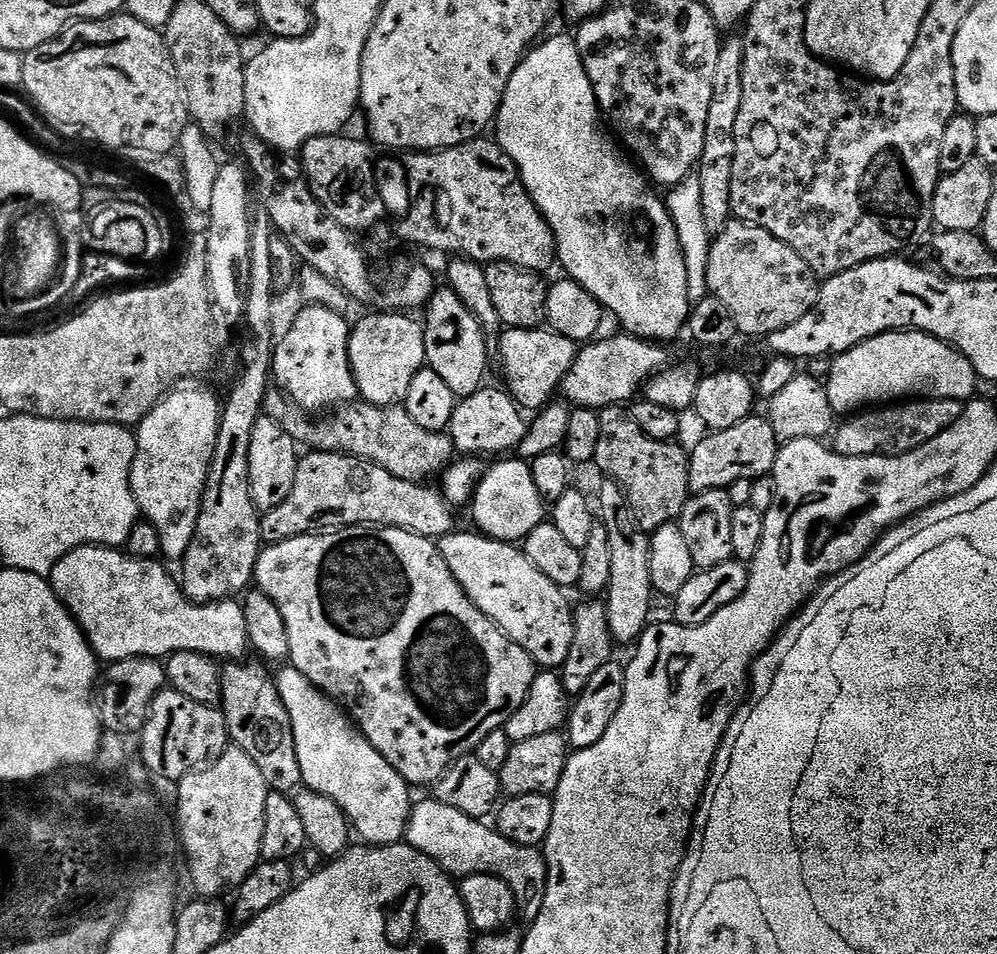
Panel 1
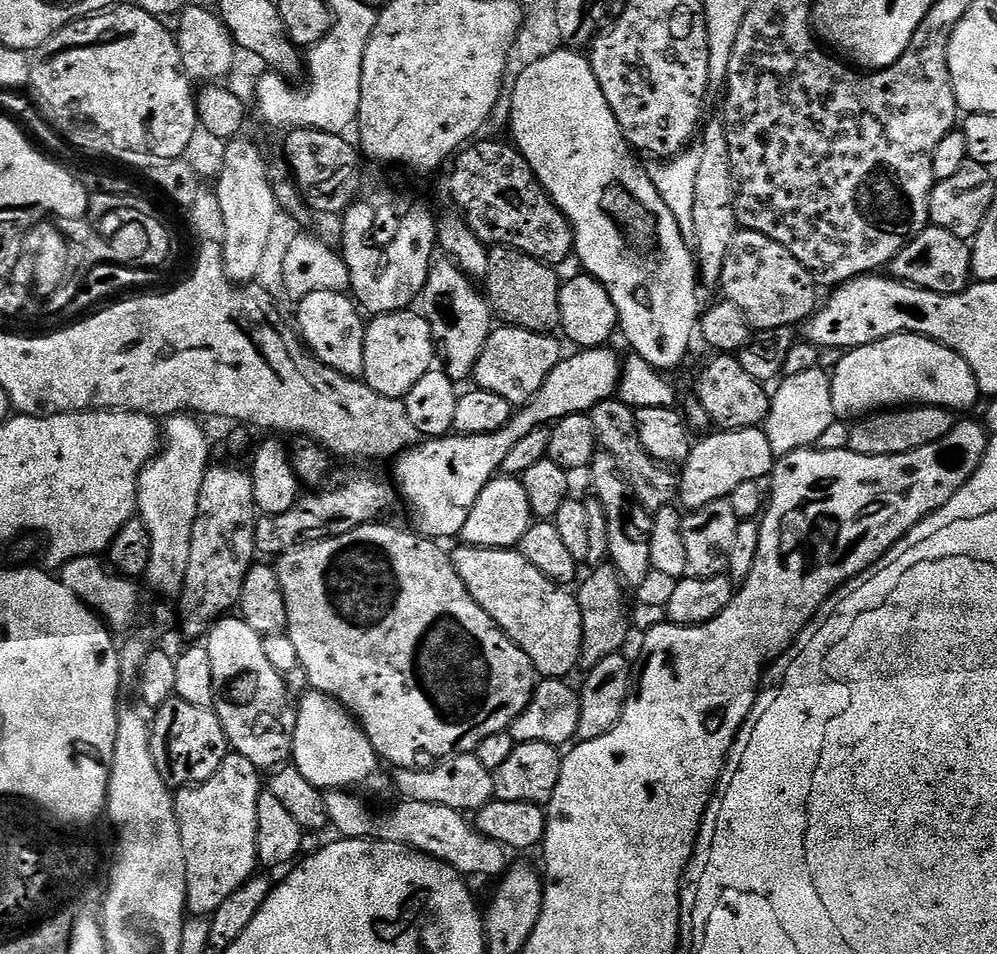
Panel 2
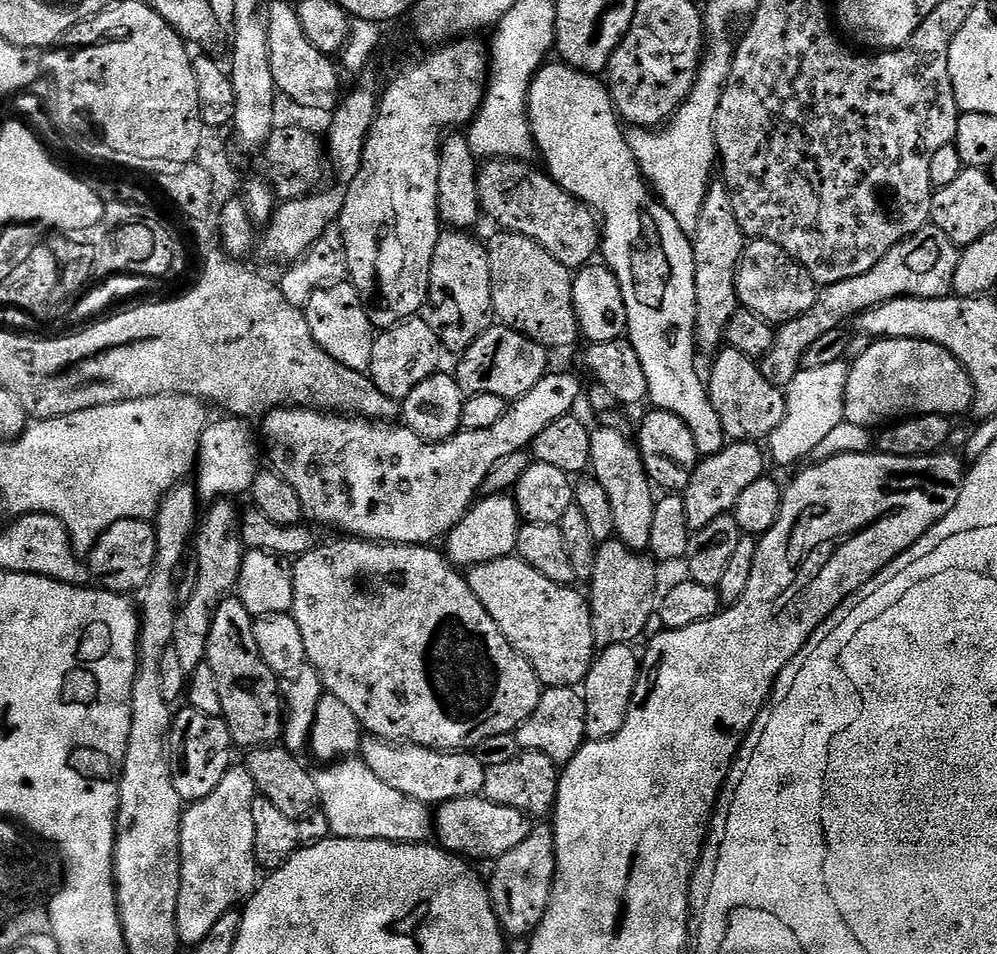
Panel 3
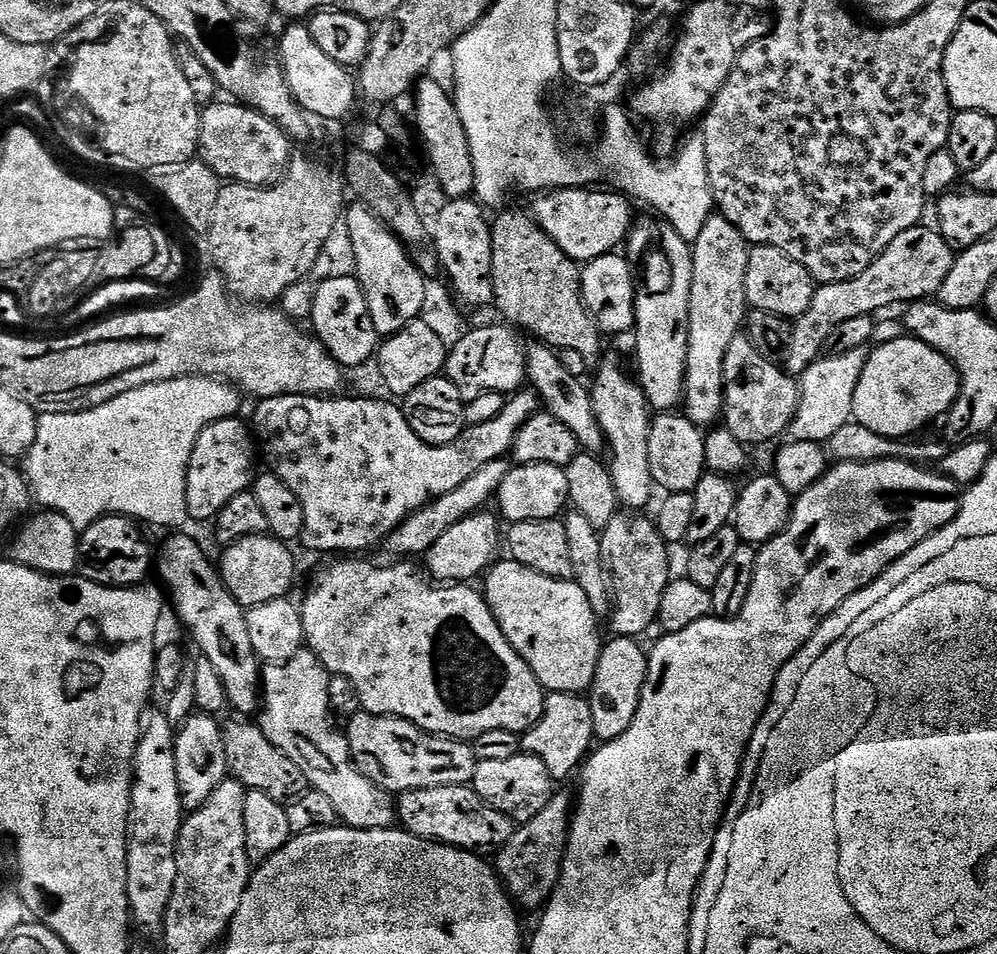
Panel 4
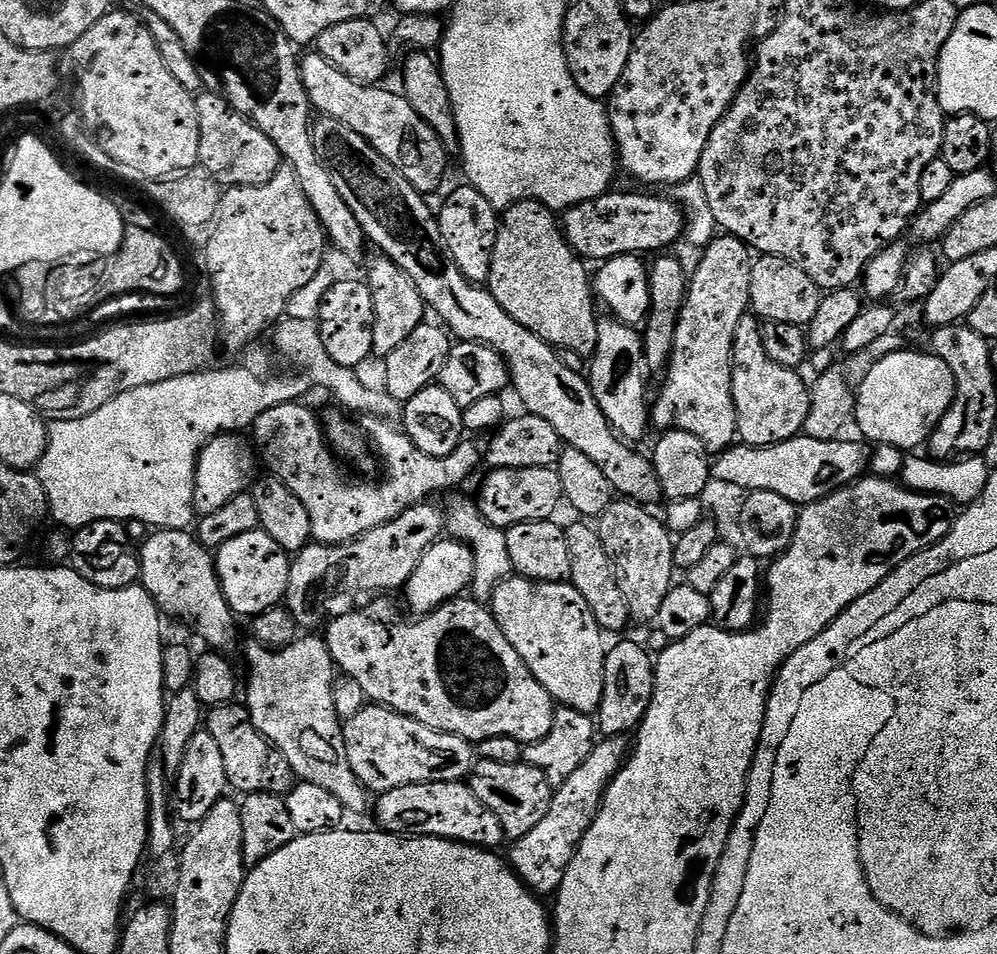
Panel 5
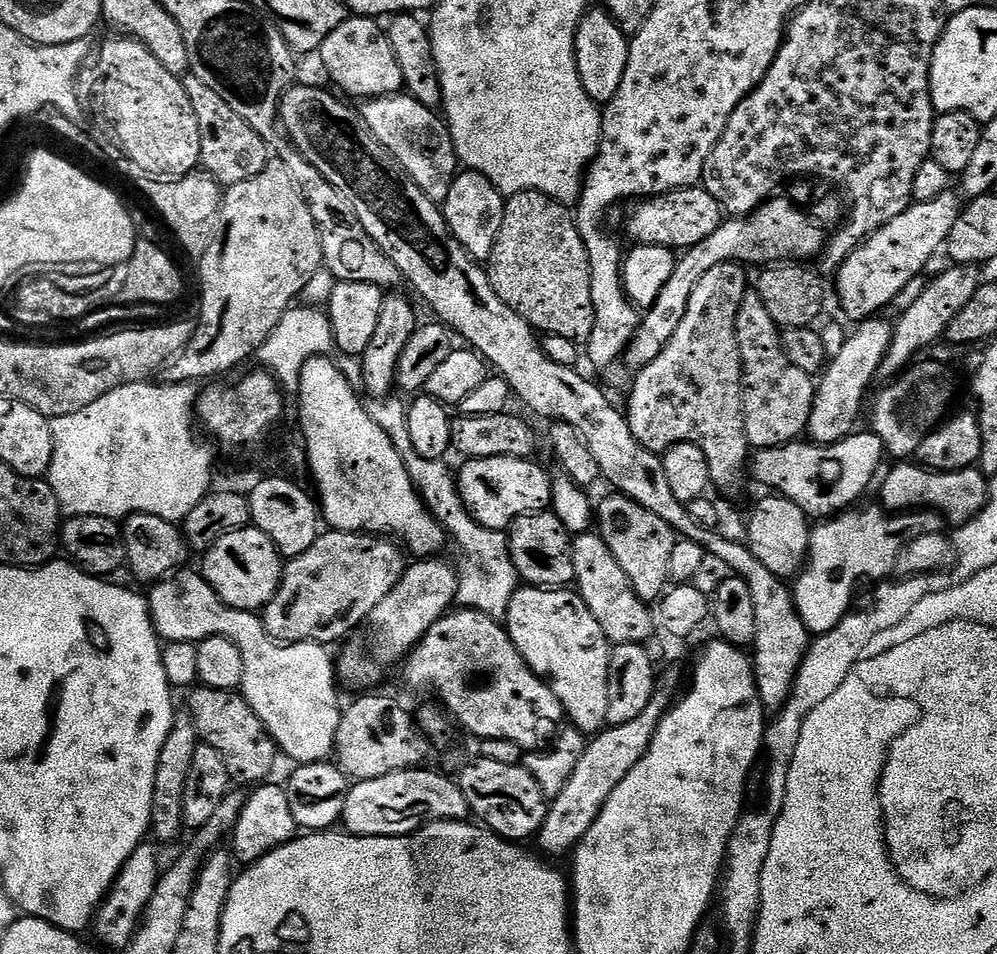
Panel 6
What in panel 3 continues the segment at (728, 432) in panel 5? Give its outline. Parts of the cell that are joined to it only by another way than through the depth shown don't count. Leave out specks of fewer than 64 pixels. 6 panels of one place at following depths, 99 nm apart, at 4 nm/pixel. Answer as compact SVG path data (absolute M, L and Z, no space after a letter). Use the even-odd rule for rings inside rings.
M709 183L701 213L694 217L694 223L696 233L693 231L690 239L694 250L696 346L701 353L712 354L724 344L724 331L740 303L736 293L736 271L746 243L742 226L738 226L738 218L734 218L734 206L725 184Z

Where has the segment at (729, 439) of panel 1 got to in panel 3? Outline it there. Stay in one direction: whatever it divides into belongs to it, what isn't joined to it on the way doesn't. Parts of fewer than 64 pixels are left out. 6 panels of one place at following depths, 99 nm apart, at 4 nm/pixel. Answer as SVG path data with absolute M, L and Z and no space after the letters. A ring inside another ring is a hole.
M728 442L718 454L703 457L690 478L690 486L686 486L682 493L689 529L697 532L702 526L710 526L714 518L729 515L738 498L742 498L742 490L765 475L764 460L766 462L765 449L756 442Z

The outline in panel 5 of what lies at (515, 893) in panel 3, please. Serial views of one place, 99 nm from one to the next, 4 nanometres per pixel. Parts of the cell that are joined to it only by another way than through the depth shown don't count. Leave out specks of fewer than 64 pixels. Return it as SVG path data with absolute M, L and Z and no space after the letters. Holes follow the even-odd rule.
M605 736L596 743L594 750L590 750L590 758L586 758L586 762L582 762L582 766L578 766L578 770L574 770L574 774L570 774L570 778L566 778L566 782L562 782L562 786L553 791L546 818L542 818L542 822L538 822L538 826L534 826L530 834L511 845L512 871L525 888L541 897L551 897L560 887L562 878L574 858L576 847L580 845L586 830L598 814L605 789L624 767L630 752L629 741L626 741L624 736Z

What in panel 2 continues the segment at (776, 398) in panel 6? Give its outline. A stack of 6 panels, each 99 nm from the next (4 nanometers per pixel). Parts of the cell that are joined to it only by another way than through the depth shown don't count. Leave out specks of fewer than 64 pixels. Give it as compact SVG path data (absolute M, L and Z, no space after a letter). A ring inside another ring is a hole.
M716 354L700 372L696 380L695 399L706 410L709 421L717 429L755 428L763 425L768 417L770 392L742 367L742 362L732 354Z

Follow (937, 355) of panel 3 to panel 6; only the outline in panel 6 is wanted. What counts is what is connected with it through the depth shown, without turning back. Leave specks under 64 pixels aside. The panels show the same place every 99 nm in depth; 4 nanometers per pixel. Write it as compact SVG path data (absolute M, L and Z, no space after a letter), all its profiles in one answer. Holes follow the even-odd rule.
M917 363L909 367L907 371L884 386L888 388L882 389L877 394L873 404L871 401L872 424L870 428L878 438L882 438L885 453L889 457L915 457L918 446L924 441L925 436L941 423L942 417L949 411L947 408L952 400L952 384L948 381L947 374L944 373L947 372L945 365L925 363Z

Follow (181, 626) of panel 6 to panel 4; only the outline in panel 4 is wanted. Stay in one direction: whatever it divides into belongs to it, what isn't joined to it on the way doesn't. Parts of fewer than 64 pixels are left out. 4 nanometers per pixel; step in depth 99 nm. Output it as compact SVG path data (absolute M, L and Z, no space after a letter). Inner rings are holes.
M301 650L282 664L265 663L259 726L266 738L302 770L305 781L330 798L337 817L347 827L362 830L393 827L398 820L393 797L357 770L347 735L332 729L332 696L328 693L328 680L330 674L323 662L310 650Z

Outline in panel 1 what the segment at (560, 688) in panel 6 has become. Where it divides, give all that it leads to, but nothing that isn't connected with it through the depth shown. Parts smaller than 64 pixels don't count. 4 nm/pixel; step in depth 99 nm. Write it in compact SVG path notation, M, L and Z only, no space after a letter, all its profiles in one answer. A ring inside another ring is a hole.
M457 530L451 532L449 536L442 536L438 541L438 547L446 566L450 566L450 574L462 586L465 594L472 599L474 606L486 614L502 629L510 639L530 658L536 661L537 665L544 670L563 669L566 662L566 654L570 654L570 645L574 643L574 615L573 605L568 605L565 589L560 588L534 562L530 562L523 554L523 551L515 543L505 542L502 540L491 540L489 536L481 534L479 531L463 532Z

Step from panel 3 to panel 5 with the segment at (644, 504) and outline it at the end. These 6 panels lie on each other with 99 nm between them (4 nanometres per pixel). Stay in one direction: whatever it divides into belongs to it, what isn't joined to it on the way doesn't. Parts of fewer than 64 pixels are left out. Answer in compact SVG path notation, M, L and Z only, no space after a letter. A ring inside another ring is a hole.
M615 318L607 319L600 320L598 346L587 365L586 379L610 427L621 440L633 442L642 439L644 431L650 428L650 369L644 359L644 338L633 325Z

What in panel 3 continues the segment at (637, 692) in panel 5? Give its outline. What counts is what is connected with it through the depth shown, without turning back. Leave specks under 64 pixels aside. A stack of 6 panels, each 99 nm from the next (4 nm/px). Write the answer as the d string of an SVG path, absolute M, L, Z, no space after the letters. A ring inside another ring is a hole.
M631 644L599 649L582 685L586 702L586 734L588 740L609 740L626 726L626 714L634 698L634 686L640 677L641 657Z

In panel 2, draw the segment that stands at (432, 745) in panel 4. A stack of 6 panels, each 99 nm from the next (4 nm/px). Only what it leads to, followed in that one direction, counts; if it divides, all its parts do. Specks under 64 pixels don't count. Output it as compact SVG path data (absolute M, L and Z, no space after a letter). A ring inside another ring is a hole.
M461 752L455 756L441 759L433 768L420 768L413 766L401 768L394 776L394 788L401 792L404 800L414 802L430 802L431 804L441 804L450 806L450 810L465 814L475 814L481 808L492 803L494 799L494 778L492 772L478 762L475 754Z

